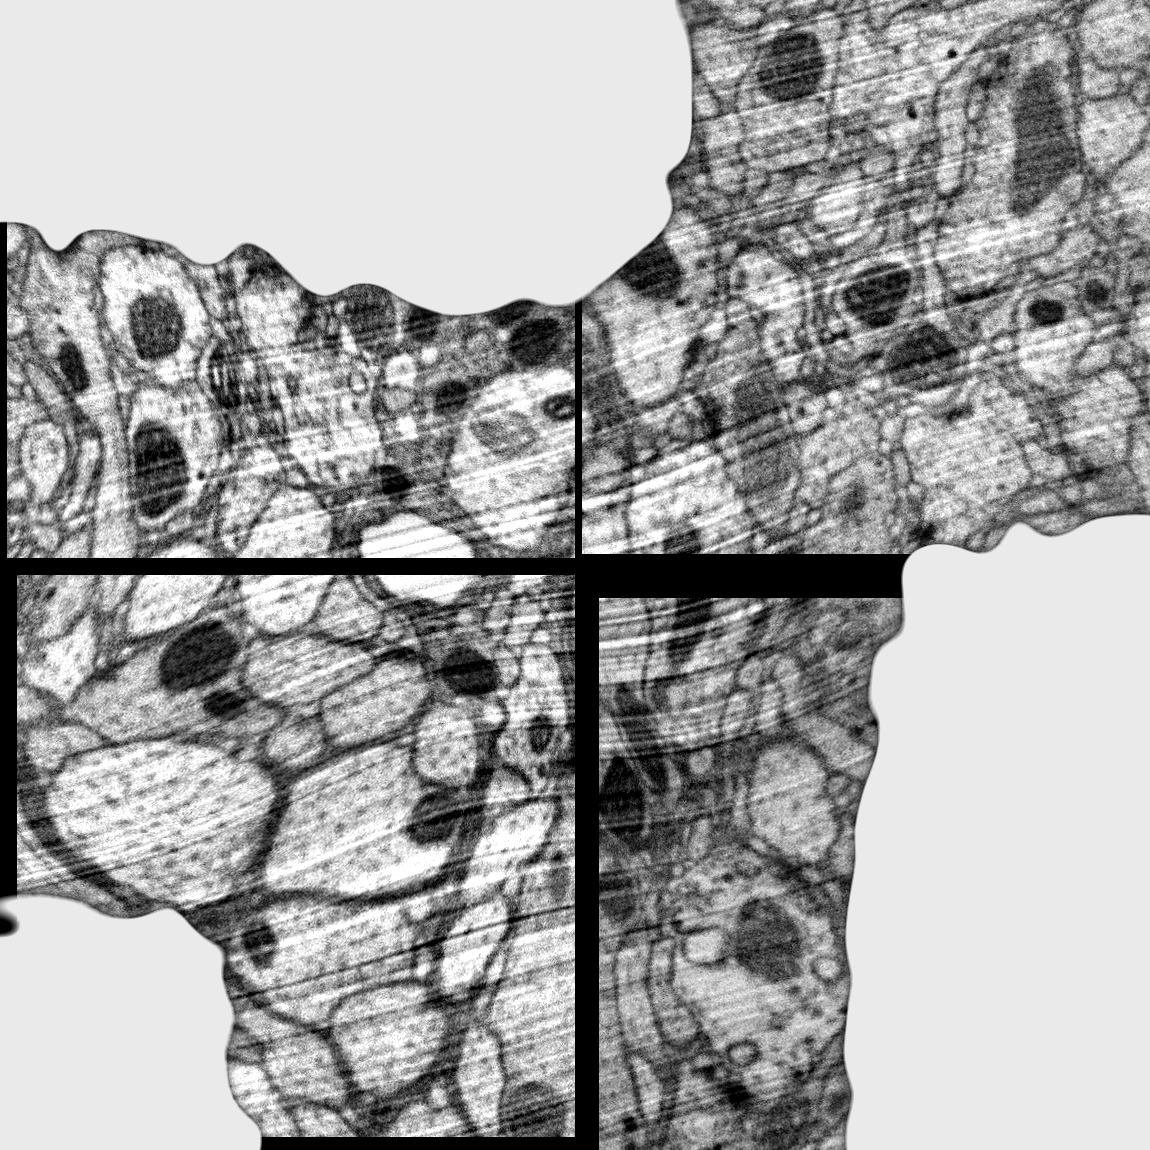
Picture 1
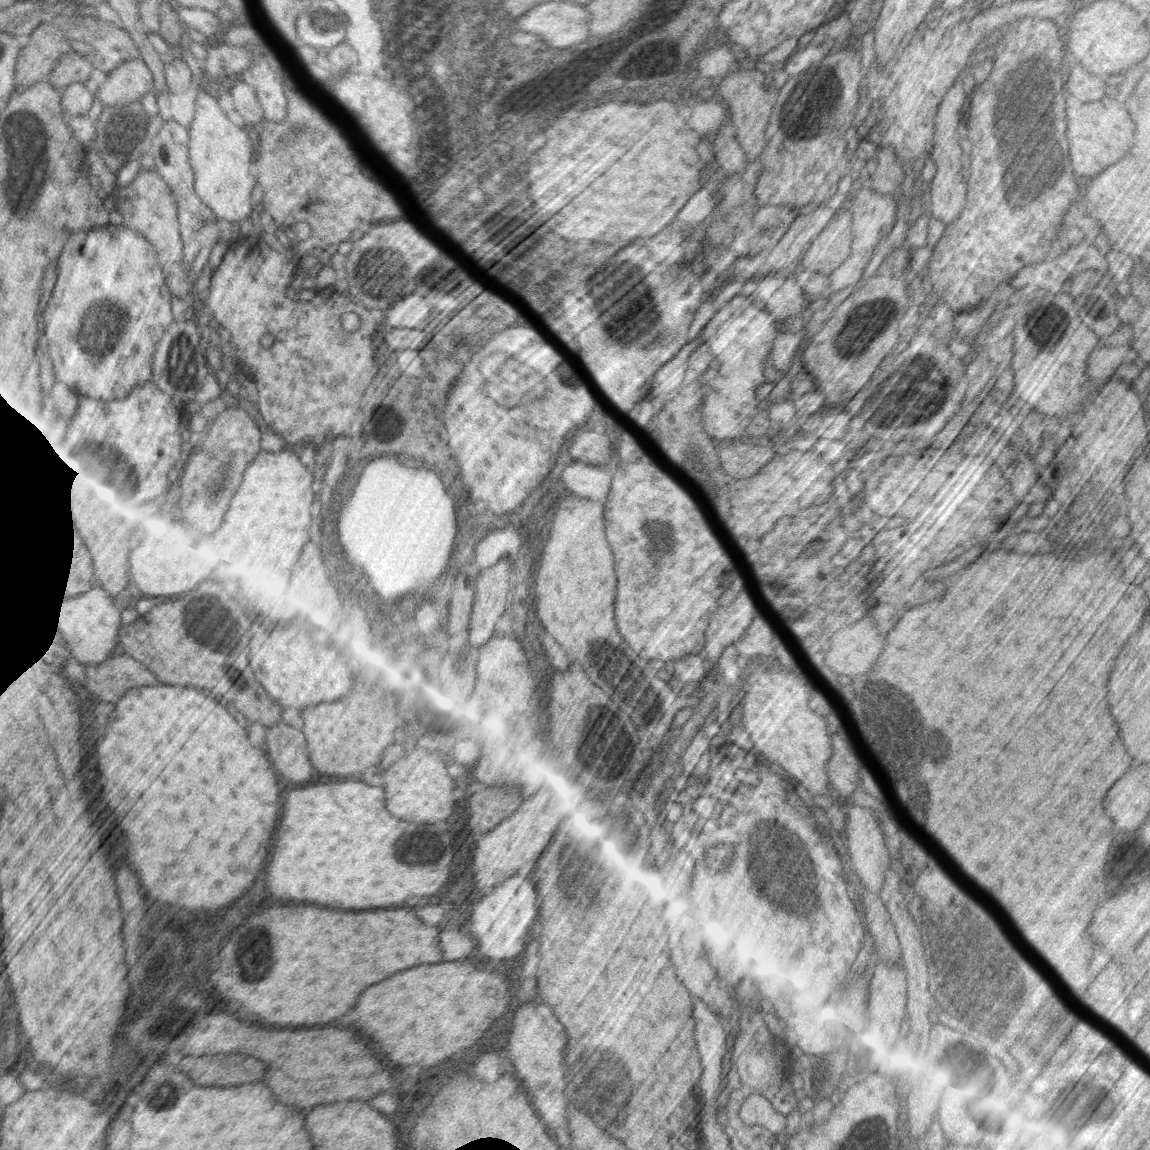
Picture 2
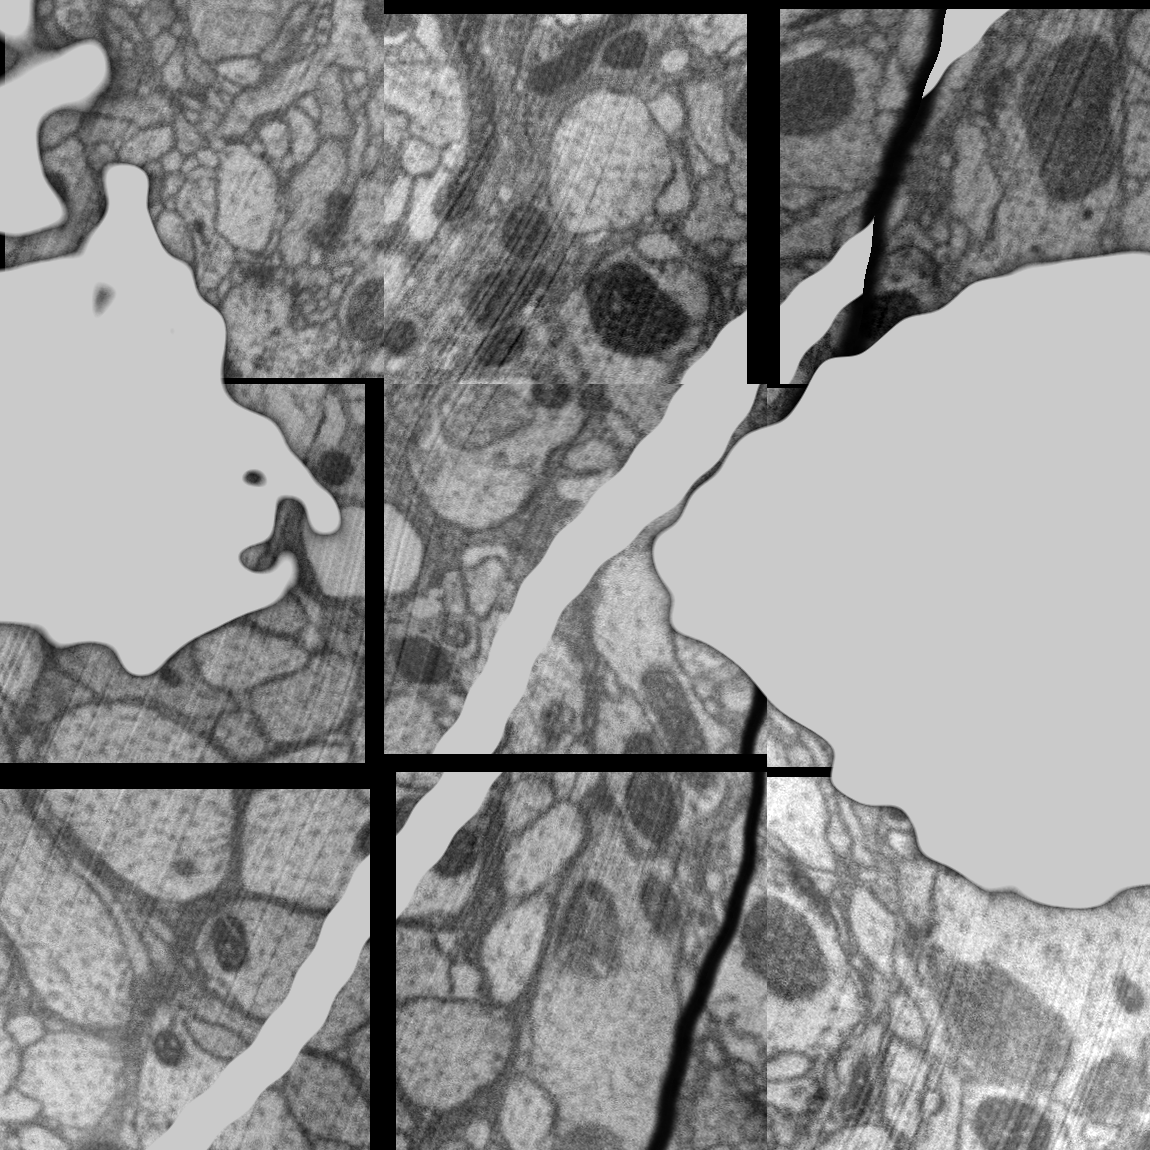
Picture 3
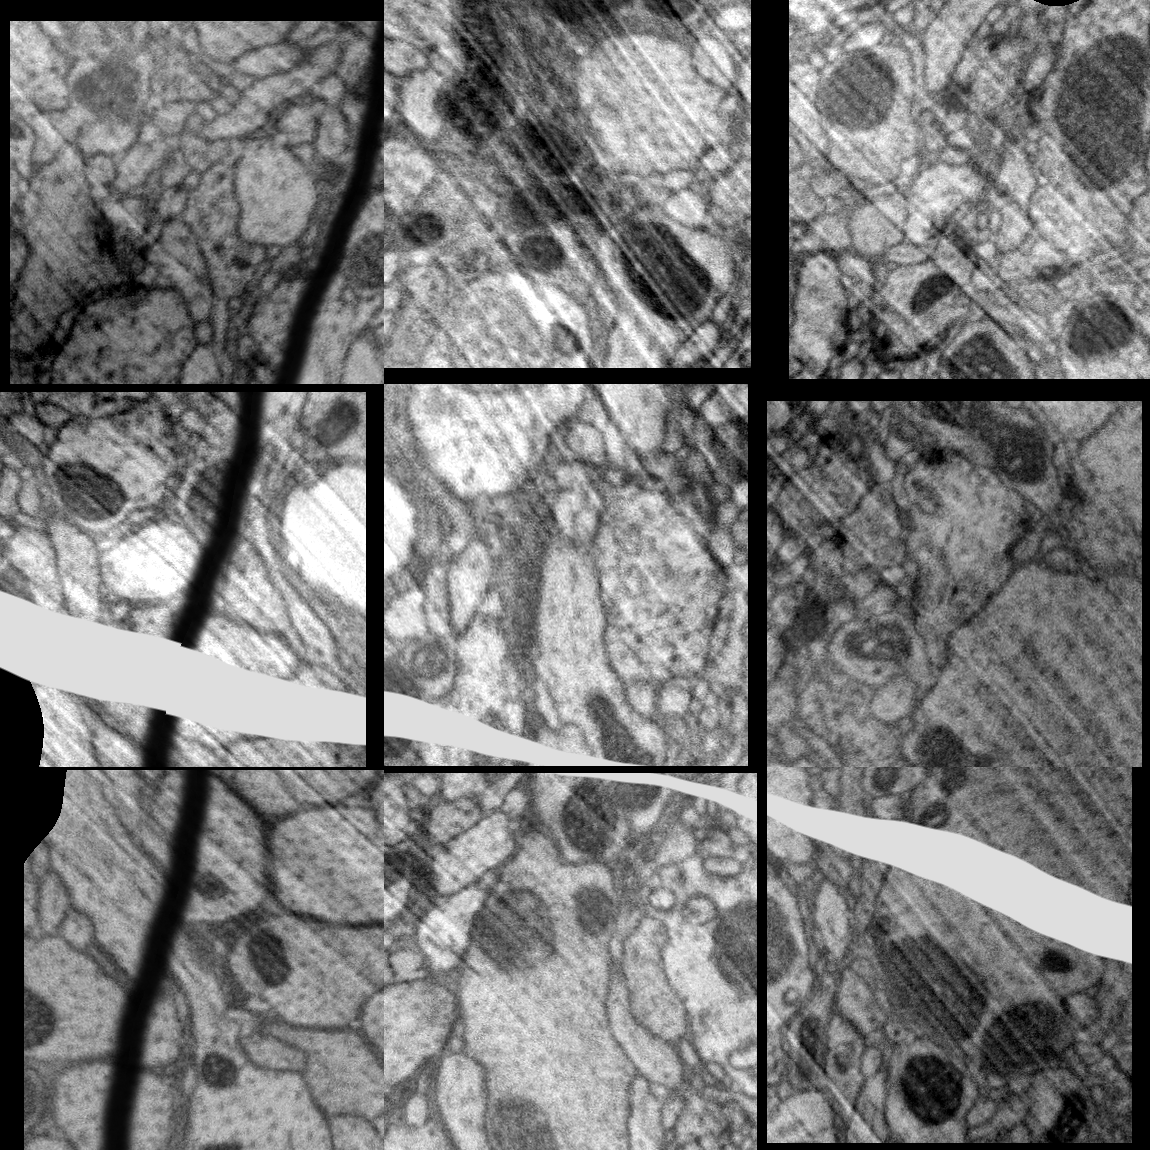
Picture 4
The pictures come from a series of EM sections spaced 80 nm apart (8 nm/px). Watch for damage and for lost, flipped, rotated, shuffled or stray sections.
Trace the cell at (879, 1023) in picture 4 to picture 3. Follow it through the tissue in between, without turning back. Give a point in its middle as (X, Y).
(905, 1020)

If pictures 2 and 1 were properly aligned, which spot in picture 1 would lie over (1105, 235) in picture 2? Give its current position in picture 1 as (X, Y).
(1111, 230)

